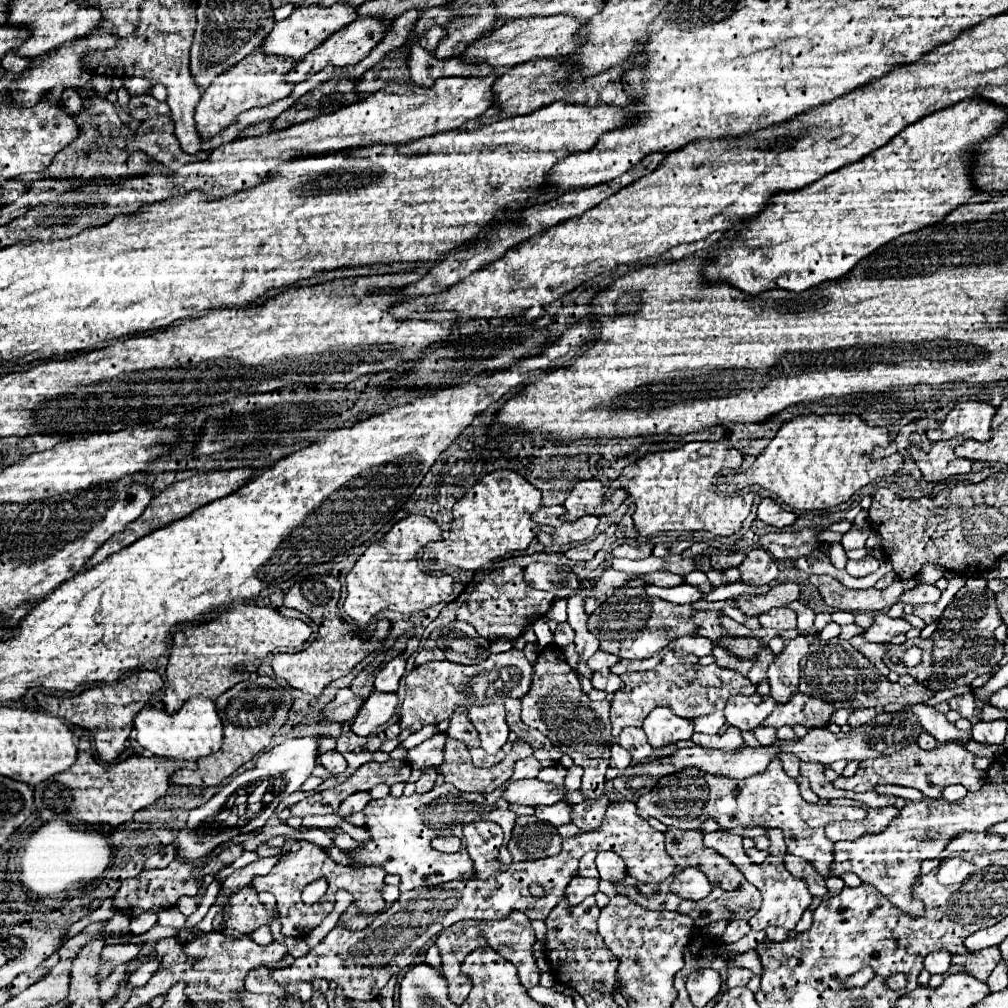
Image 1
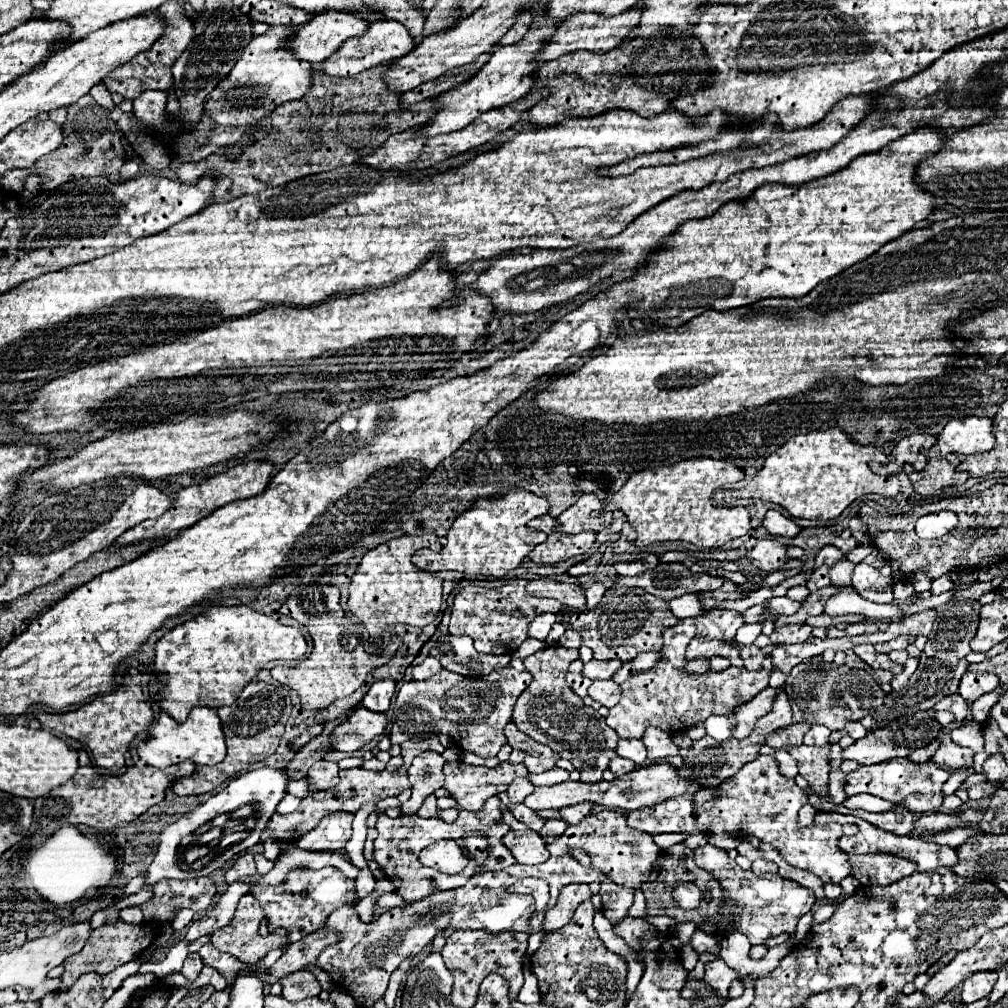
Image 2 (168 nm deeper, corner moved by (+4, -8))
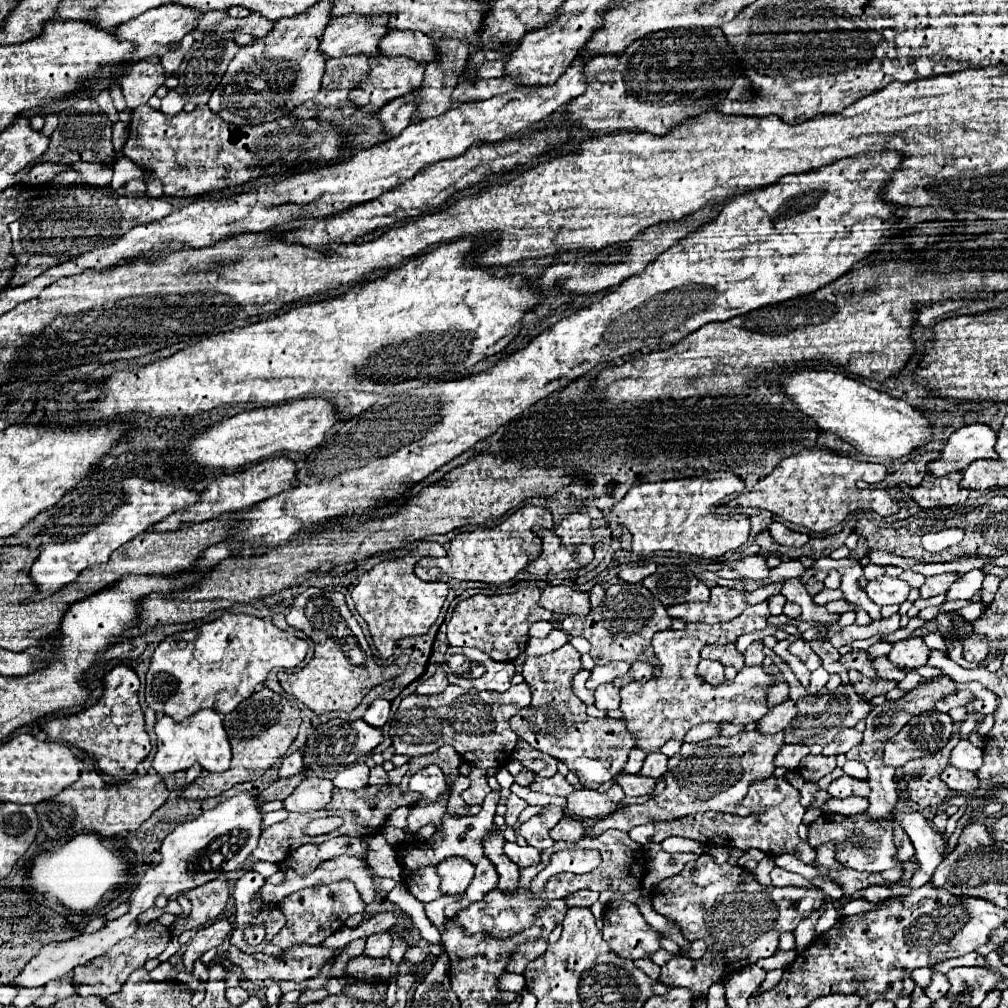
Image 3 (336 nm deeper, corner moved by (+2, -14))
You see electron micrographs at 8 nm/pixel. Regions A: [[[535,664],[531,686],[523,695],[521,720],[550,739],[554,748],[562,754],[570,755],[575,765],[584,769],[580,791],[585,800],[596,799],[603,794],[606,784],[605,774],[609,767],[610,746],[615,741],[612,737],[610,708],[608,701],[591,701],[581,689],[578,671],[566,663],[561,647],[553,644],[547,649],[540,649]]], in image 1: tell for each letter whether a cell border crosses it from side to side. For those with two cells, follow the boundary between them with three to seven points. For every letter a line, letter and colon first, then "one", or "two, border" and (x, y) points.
A: one

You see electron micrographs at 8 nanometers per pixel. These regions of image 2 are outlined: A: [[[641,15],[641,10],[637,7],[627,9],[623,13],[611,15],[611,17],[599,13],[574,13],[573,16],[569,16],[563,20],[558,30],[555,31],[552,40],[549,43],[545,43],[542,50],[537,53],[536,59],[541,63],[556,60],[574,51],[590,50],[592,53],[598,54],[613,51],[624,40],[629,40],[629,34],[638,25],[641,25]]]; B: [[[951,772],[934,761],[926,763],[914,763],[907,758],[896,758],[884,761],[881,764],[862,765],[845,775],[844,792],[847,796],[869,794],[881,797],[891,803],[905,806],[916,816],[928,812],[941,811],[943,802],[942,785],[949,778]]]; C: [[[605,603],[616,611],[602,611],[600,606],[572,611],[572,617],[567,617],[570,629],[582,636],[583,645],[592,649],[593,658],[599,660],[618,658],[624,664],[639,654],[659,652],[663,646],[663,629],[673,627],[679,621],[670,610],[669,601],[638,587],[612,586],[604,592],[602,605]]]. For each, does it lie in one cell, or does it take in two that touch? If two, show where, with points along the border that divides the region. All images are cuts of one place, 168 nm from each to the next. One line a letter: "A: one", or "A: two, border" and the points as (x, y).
A: one
B: one
C: one

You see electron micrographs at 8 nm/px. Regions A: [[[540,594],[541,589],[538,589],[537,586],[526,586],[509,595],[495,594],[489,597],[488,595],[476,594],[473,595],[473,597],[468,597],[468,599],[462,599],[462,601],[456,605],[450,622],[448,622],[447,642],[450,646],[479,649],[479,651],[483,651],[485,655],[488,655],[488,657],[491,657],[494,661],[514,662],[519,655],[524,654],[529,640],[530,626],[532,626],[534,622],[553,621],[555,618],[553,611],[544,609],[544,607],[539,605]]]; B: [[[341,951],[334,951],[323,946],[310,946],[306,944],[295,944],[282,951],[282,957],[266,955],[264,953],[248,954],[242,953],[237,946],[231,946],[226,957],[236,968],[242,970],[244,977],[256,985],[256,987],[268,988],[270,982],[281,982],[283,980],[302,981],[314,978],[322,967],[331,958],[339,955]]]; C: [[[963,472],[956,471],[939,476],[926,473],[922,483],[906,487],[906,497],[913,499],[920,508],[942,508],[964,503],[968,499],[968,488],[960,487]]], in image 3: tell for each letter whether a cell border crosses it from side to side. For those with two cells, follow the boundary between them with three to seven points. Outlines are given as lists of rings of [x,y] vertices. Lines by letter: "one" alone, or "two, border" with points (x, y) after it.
A: one
B: one
C: one

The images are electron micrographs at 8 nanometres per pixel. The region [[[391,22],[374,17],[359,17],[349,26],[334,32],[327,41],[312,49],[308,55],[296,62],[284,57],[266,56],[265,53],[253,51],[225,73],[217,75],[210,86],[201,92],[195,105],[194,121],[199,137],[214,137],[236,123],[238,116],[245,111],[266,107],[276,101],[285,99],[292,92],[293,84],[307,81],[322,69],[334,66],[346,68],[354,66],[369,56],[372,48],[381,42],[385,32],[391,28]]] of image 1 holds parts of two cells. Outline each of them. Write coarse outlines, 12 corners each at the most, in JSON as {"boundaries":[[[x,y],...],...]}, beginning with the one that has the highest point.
{"boundaries":[[[356,18],[285,73],[290,84],[362,62],[391,22]],[[253,51],[201,92],[194,121],[214,137],[285,99],[296,60]]]}

